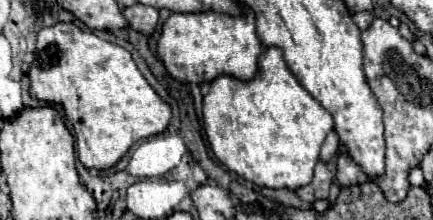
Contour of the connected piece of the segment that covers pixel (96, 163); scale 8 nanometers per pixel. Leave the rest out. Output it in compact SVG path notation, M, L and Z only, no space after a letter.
M60 22L50 28L42 28L38 32L34 56L36 58L28 72L30 94L42 102L60 104L66 110L66 116L76 132L78 158L86 168L96 168L96 170L112 168L134 142L162 134L166 130L172 118L170 104L164 102L154 92L154 88L146 82L146 78L138 70L130 52L124 50L122 46L102 40L92 32L84 32L74 22Z

